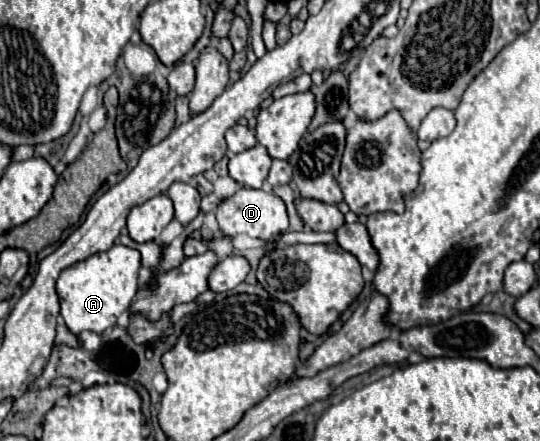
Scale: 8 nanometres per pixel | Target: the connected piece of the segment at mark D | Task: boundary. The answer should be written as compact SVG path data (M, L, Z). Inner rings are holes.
M240 188L234 196L226 198L218 206L216 218L218 218L220 230L226 236L248 234L250 238L260 238L264 242L270 242L278 234L284 234L288 230L288 214L286 214L286 204L282 204L282 198L254 188Z

